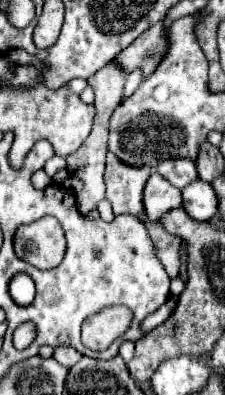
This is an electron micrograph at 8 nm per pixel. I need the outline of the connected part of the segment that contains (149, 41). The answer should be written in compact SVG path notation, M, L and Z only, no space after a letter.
M160 21L152 25L152 29L146 29L132 45L128 45L128 49L124 49L124 53L116 55L114 61L124 61L124 69L128 69L128 73L140 67L144 71L144 77L148 77L162 61L166 45L168 45L166 29Z

